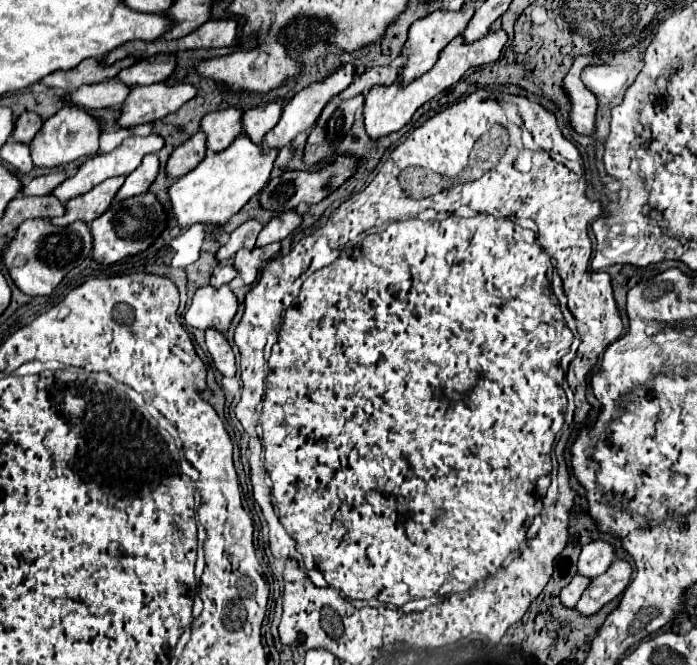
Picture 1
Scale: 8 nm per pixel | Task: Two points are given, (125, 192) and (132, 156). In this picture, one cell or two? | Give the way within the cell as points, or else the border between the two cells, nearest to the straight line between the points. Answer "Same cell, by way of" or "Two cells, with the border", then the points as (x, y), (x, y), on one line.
Two cells, with the border (125, 175), (131, 174), (134, 170), (136, 170), (136, 168), (140, 166), (142, 160), (148, 154), (157, 154)

